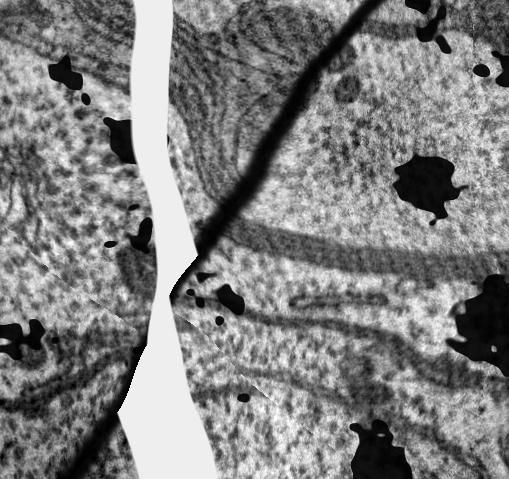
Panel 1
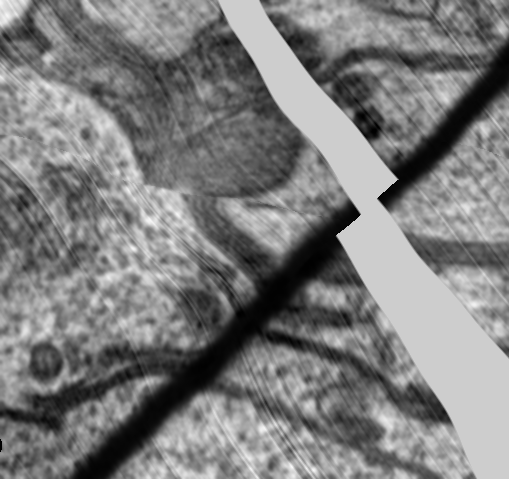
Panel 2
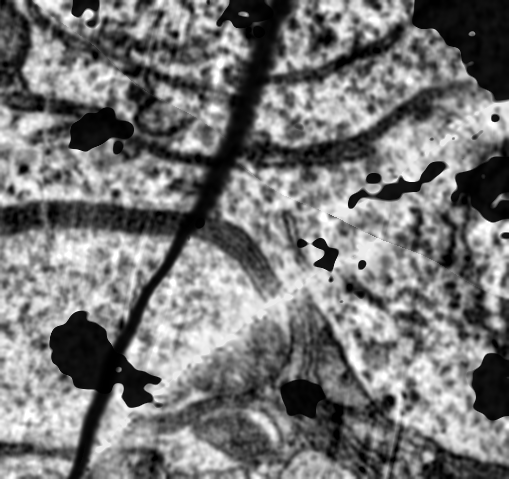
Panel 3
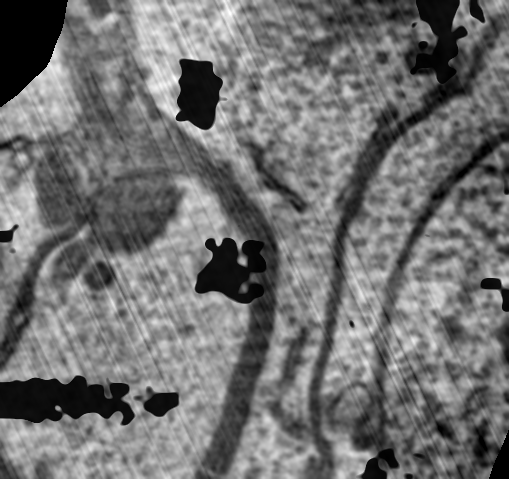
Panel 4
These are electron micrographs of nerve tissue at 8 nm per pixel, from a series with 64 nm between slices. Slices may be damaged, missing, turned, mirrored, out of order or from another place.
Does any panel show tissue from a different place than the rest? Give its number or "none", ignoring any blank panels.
none

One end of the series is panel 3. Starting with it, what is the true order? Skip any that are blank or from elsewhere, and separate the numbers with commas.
3, 4, 2, 1

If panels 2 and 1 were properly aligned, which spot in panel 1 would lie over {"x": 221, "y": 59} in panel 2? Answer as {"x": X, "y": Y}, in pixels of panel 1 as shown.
{"x": 280, "y": 31}

